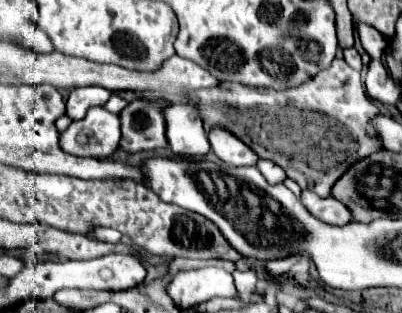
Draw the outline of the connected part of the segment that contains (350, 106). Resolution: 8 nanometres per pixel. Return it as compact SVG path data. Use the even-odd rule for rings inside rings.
M334 59L332 67L288 91L260 89L250 97L246 85L220 83L220 87L212 87L212 91L192 91L188 99L200 111L206 131L216 127L216 123L228 127L238 139L256 149L260 159L274 161L302 189L310 189L320 197L330 195L336 179L340 179L352 163L384 149L380 135L376 135L372 127L372 119L380 111L368 99L360 73L352 71L344 59ZM280 97L286 101L284 105L278 103Z

